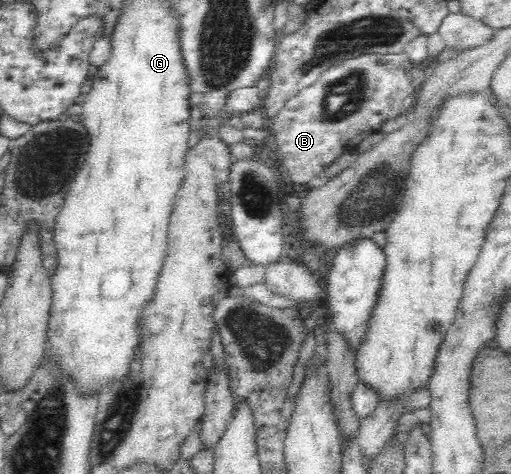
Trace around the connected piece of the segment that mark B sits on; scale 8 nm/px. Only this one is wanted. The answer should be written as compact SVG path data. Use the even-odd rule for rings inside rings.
M402 52L363 54L332 65L312 85L288 99L278 115L267 119L279 147L284 179L308 183L343 152L353 152L366 136L380 131L385 121L402 113L402 103L418 93L406 74L407 63Z

